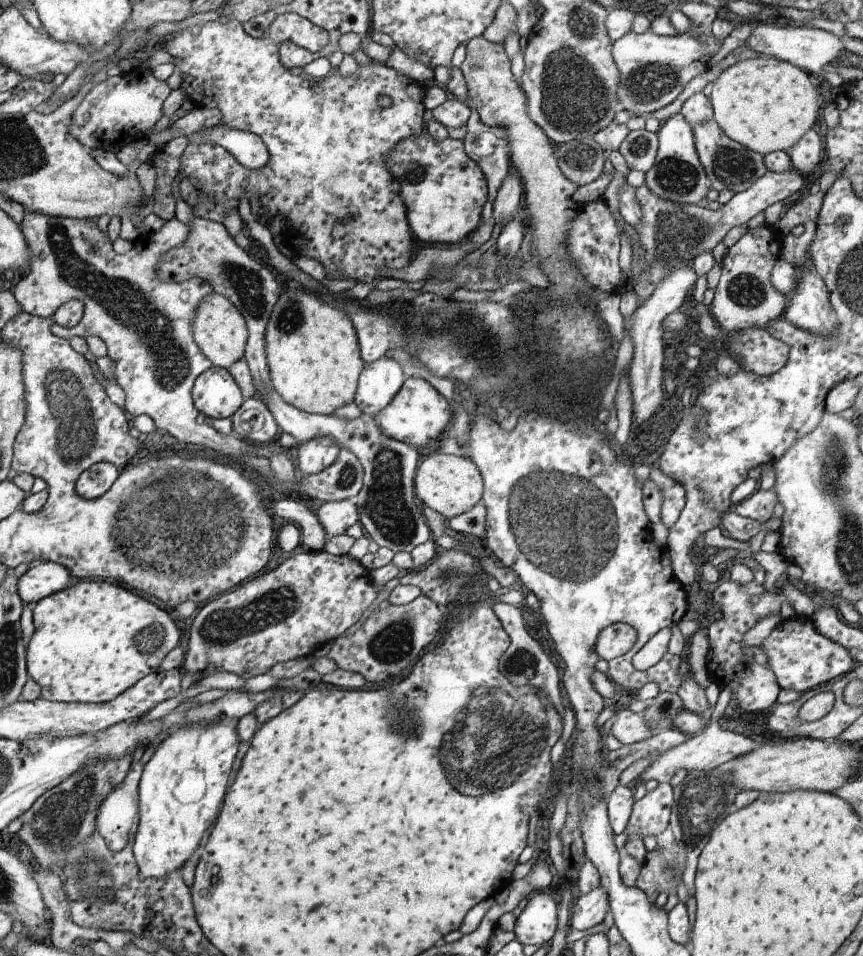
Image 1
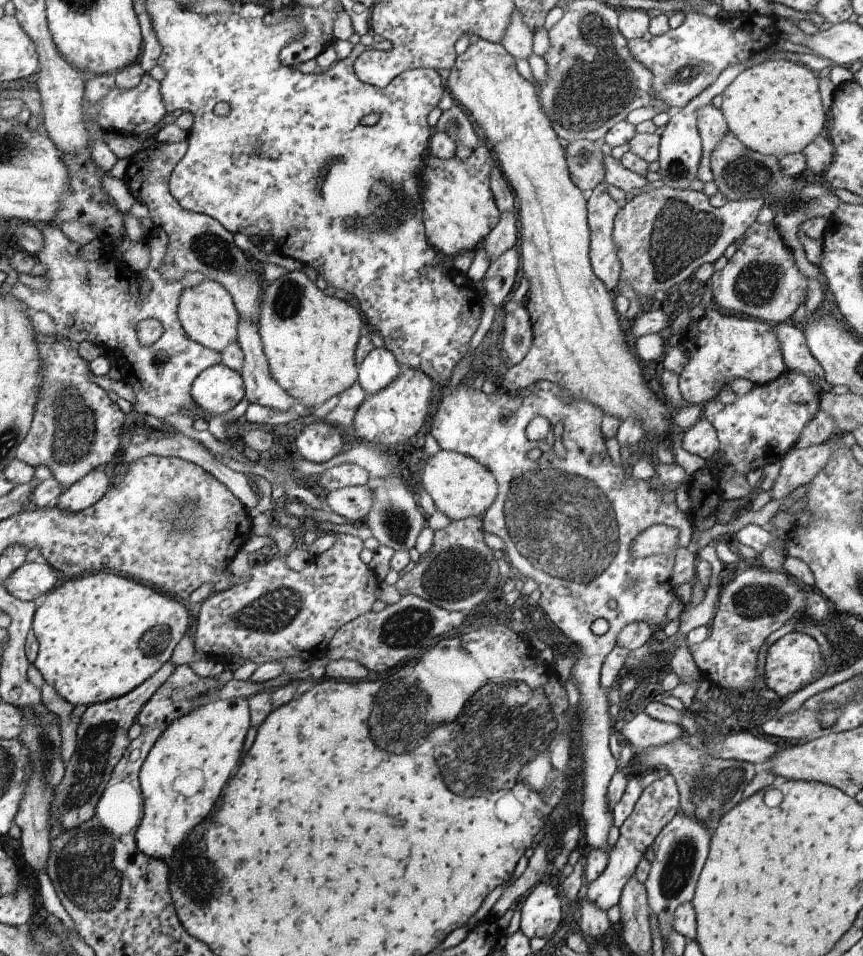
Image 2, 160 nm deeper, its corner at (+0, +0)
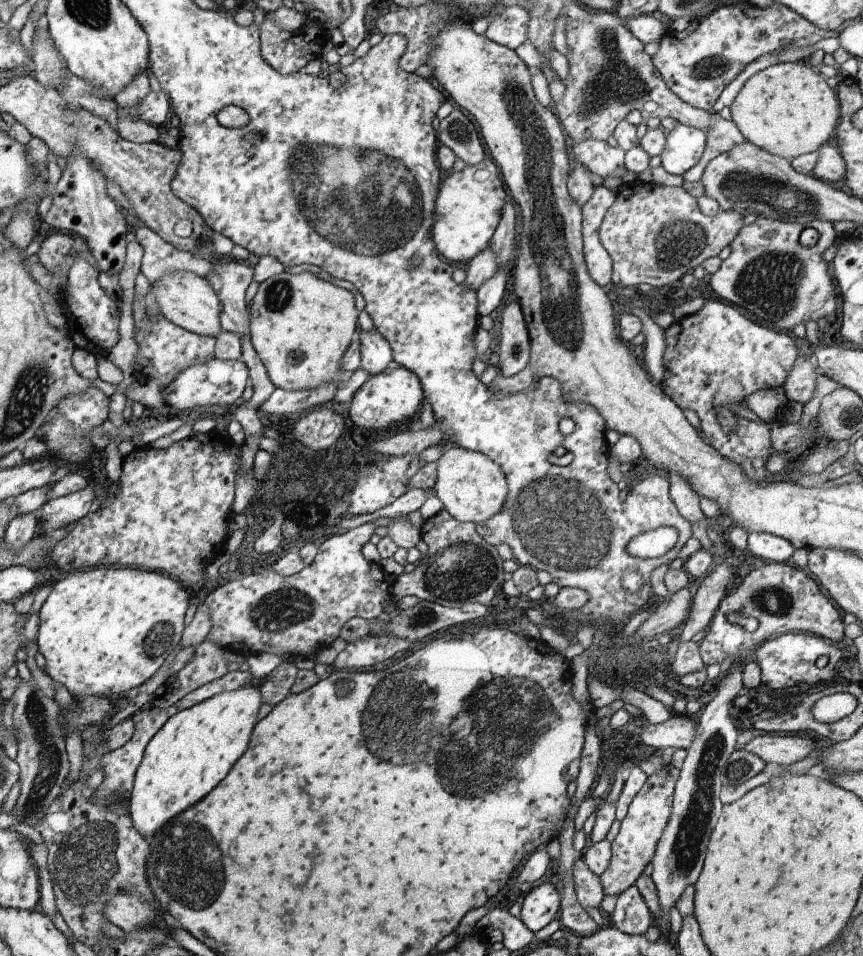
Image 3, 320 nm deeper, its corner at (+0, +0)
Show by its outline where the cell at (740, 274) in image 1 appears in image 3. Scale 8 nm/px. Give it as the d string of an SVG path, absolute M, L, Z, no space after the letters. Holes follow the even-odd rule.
M758 215L755 222L744 225L736 238L729 244L730 256L722 261L719 270L710 278L712 295L735 305L759 322L789 334L792 334L794 326L798 326L800 323L805 324L814 317L826 318L832 324L834 281L832 281L830 263L824 261L822 254L830 248L837 237L833 222L830 221L812 219L810 224L805 225ZM809 225L814 227L819 234L819 240L812 248L802 246L799 239L802 230Z

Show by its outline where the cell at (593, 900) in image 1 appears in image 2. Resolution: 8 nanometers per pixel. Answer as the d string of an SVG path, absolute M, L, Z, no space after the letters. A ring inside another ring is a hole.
M668 773L655 780L642 791L632 814L619 826L619 837L610 848L606 870L587 885L587 897L601 909L607 911L618 904L626 883L635 876L638 863L645 858L646 850L653 846L657 834L660 834L666 823L679 811L678 789L673 774Z

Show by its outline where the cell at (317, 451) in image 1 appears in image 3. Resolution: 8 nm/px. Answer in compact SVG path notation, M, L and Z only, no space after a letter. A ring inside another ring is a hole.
M318 408L302 416L294 426L294 436L314 451L329 449L342 437L345 420L330 408Z

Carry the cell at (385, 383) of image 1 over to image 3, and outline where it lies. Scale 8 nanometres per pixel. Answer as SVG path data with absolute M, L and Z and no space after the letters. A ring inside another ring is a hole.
M375 330L360 332L361 367L371 376L376 376L388 368L393 360L390 344Z

